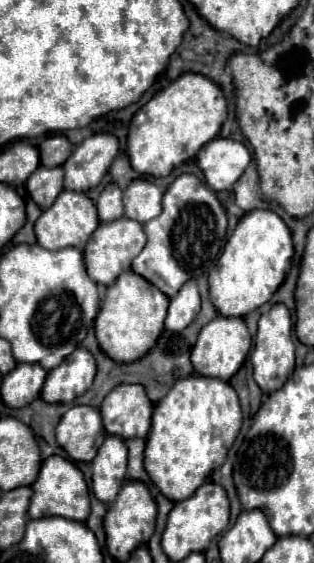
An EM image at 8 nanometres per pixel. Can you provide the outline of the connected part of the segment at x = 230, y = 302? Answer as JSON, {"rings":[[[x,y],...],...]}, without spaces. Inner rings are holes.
{"rings":[[[253,209],[253,211],[245,213],[241,217],[237,229],[225,243],[221,259],[217,261],[215,269],[209,275],[209,295],[211,295],[211,303],[215,305],[215,309],[223,317],[245,317],[247,313],[251,313],[257,307],[261,307],[263,303],[267,303],[271,299],[271,295],[284,282],[292,266],[297,266],[292,265],[294,250],[291,233],[277,213],[267,211],[267,209]]]}

